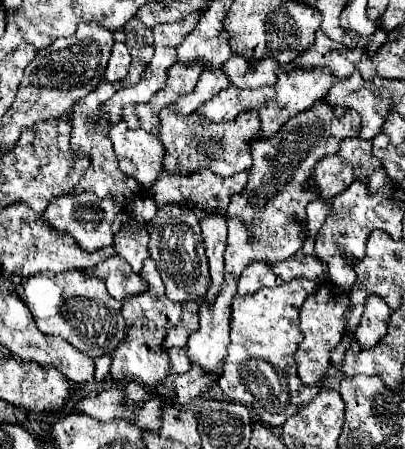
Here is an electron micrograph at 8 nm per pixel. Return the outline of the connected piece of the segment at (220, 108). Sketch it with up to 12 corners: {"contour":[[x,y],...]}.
{"contour":[[229,86],[195,110],[217,124],[259,110],[273,86],[237,90]]}

